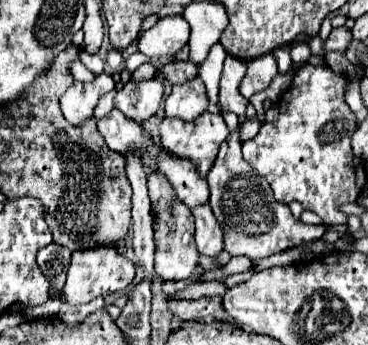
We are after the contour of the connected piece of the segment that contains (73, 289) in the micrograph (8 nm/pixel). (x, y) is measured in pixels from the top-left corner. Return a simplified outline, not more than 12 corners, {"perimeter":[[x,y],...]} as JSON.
{"perimeter":[[116,247],[74,251],[64,301],[126,289],[134,263]]}

